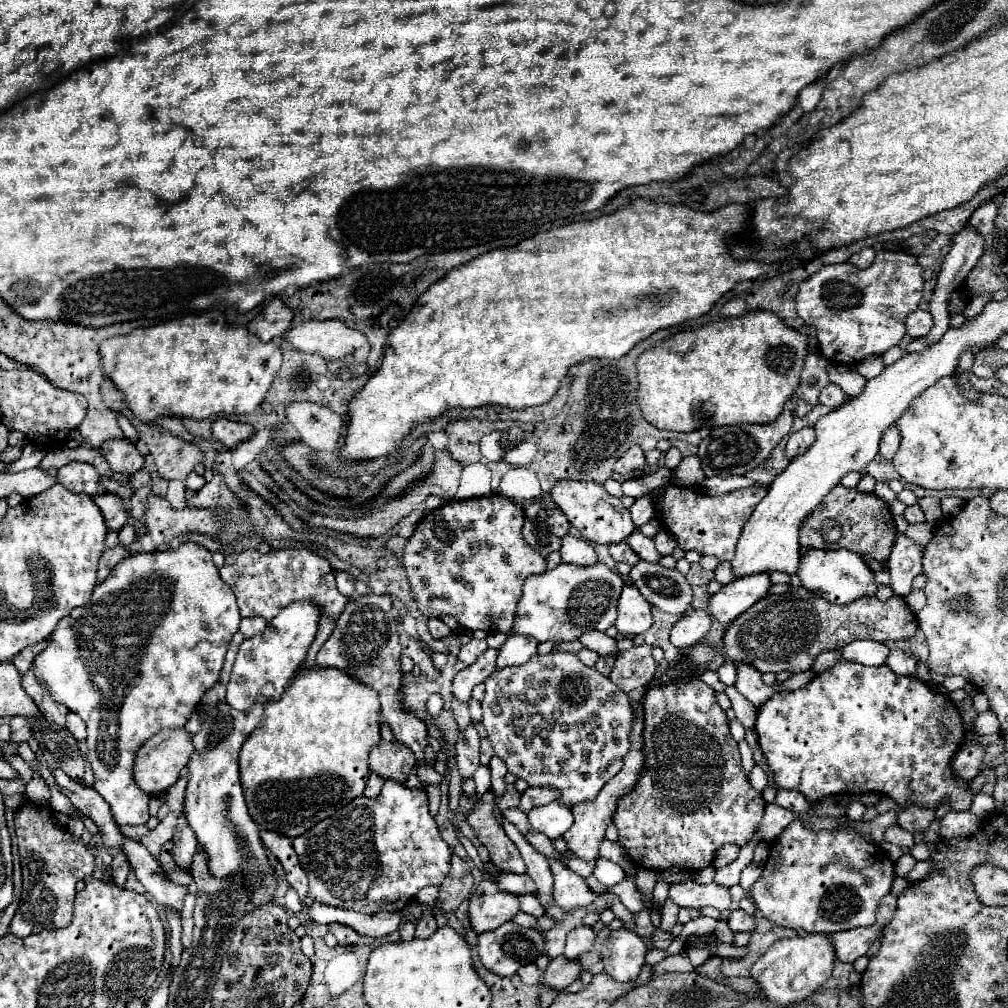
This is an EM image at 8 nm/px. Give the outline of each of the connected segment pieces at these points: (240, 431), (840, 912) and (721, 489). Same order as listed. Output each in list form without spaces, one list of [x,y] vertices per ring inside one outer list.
[[[219,418],[213,422],[213,436],[225,444],[227,448],[235,448],[243,440],[247,440],[253,434],[251,424],[241,424],[241,422],[231,422],[227,418]]]
[[[795,818],[787,828],[783,828],[771,846],[763,874],[751,888],[751,900],[755,902],[757,910],[777,926],[833,934],[857,926],[873,926],[877,904],[885,894],[889,894],[893,880],[893,862],[889,862],[877,844],[869,844],[867,840],[861,840],[861,836],[857,836],[857,832],[851,828],[841,826],[837,832],[811,832],[799,818]]]
[[[729,476],[729,478],[707,478],[703,482],[703,488],[707,494],[725,494],[725,492],[731,492],[731,490],[737,490],[737,488],[747,488],[747,486],[753,486],[755,482],[753,480],[747,480],[745,476]]]

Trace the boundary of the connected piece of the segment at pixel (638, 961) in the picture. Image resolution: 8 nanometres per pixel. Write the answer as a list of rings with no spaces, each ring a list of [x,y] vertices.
[[[627,928],[611,932],[601,946],[605,972],[617,982],[635,982],[645,964],[645,952],[647,948],[635,932]]]

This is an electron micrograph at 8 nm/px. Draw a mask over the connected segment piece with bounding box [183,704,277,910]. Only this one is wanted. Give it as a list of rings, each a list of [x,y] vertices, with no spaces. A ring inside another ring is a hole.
[[[219,704],[207,714],[203,728],[193,736],[195,750],[187,762],[189,782],[183,806],[189,826],[193,826],[197,846],[207,856],[209,872],[219,880],[241,882],[241,886],[249,892],[249,904],[255,910],[275,898],[277,874],[261,842],[259,828],[247,812],[237,760],[243,742],[259,726],[262,716],[262,704],[256,704],[248,712],[233,710],[229,704]]]

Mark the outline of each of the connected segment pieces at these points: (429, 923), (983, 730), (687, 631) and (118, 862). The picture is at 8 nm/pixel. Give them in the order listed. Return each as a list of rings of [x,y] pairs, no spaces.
[[[425,912],[419,922],[417,922],[417,930],[415,930],[415,938],[429,938],[433,932],[437,930],[435,924],[435,916],[431,912]]]
[[[991,710],[981,712],[973,718],[973,730],[975,734],[983,736],[983,734],[999,734],[999,720],[997,716],[993,716]]]
[[[693,610],[691,614],[681,616],[671,628],[671,644],[677,648],[689,648],[699,644],[711,630],[711,616],[705,610]]]
[[[117,852],[113,856],[113,862],[111,862],[111,868],[113,868],[113,884],[115,886],[123,886],[125,880],[127,880],[127,874],[129,874],[129,862],[125,858],[123,852]]]

